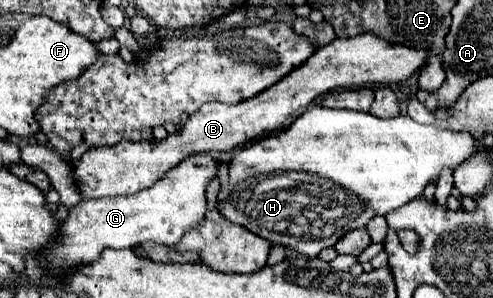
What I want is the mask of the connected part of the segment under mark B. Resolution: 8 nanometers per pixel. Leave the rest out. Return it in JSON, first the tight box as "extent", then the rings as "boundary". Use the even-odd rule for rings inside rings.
{"extent":[68,34,428,198],"boundary":[[[360,34],[354,38],[336,38],[330,44],[316,48],[314,54],[296,70],[286,74],[280,82],[264,90],[262,94],[244,100],[240,104],[206,102],[194,118],[190,116],[184,128],[170,134],[166,140],[142,140],[130,142],[122,140],[116,146],[104,146],[84,152],[78,160],[68,160],[76,186],[82,198],[104,198],[104,196],[126,196],[152,186],[170,168],[174,168],[182,158],[200,152],[232,152],[236,146],[286,126],[288,116],[306,108],[316,96],[326,94],[336,88],[352,88],[366,84],[400,84],[408,80],[418,68],[424,66],[428,58],[426,50],[412,50],[400,44],[390,44],[374,34]]]}

